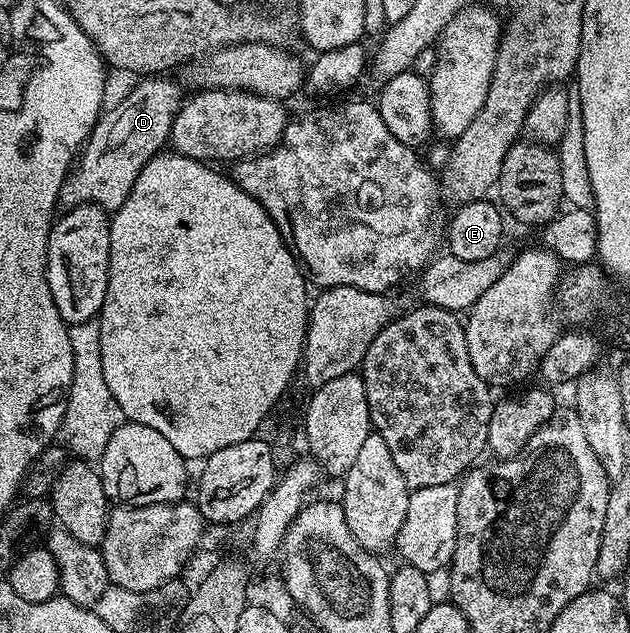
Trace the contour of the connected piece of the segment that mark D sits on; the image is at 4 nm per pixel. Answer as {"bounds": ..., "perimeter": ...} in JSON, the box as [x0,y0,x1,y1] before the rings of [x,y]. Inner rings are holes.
{"bounds":[59,77,182,213],"perimeter":[[[144,77],[137,83],[140,84],[129,93],[125,103],[112,108],[109,106],[97,119],[94,129],[88,135],[88,142],[79,152],[78,162],[64,178],[64,184],[60,190],[59,206],[61,208],[71,209],[93,203],[109,213],[117,211],[126,201],[126,197],[130,197],[130,189],[134,189],[134,181],[138,173],[142,173],[142,169],[155,155],[165,150],[172,133],[173,118],[180,112],[182,106],[180,89],[176,84],[171,83],[168,77]]]}

